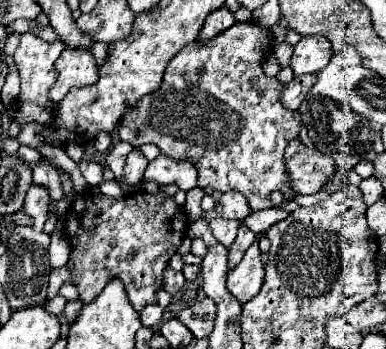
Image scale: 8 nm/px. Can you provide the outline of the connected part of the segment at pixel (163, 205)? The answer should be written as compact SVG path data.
M89 189L77 193L65 217L65 235L71 245L69 261L61 269L51 269L47 299L59 295L63 283L71 279L81 295L81 301L89 303L103 291L109 279L121 277L131 305L137 313L141 313L145 305L157 303L157 291L163 289L165 281L163 271L177 253L187 227L189 219L185 209L163 191L157 195L135 191L131 195L123 195L121 199L93 195Z

